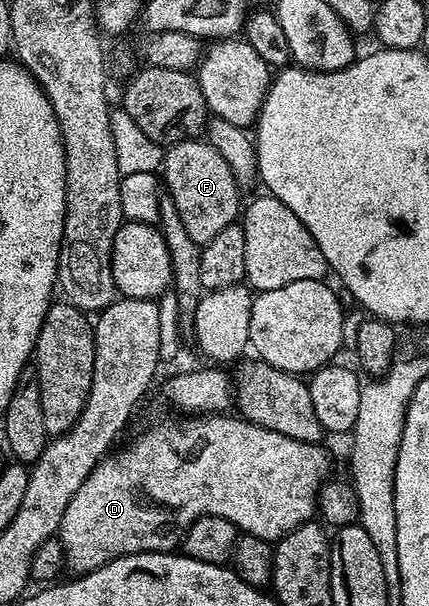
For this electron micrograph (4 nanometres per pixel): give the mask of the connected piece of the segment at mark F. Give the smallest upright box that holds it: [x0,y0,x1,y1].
[160,137,240,245]

